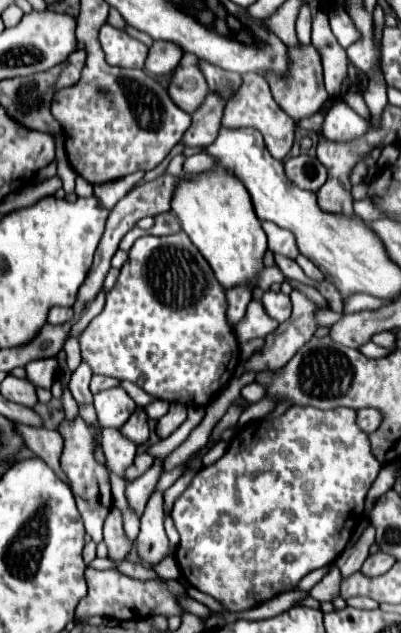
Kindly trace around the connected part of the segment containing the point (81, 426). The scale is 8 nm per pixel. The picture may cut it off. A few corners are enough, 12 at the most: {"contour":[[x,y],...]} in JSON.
{"contour":[[64,419],[62,471],[86,533],[102,541],[110,477],[96,461],[98,427]]}

